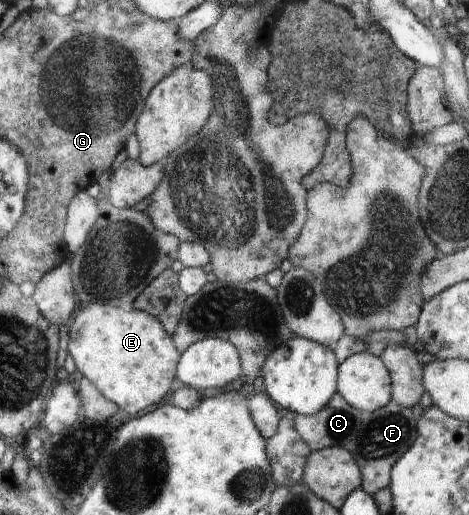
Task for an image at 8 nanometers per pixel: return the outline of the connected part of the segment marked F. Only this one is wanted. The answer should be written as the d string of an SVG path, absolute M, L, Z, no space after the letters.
M391 400L382 409L363 414L361 430L356 440L347 449L362 467L363 490L374 495L378 490L390 485L390 472L396 460L404 455L415 442L417 436L416 420L411 407L404 407Z

